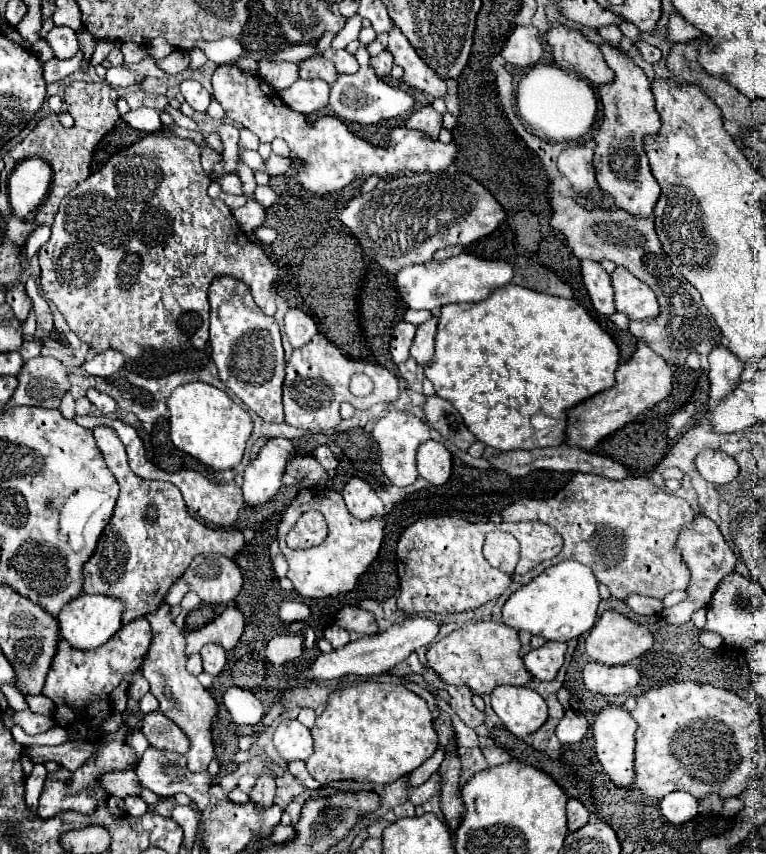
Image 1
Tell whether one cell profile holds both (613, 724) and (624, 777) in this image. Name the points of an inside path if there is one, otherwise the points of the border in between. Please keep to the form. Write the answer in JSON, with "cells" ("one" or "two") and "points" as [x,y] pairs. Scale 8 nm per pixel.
{"cells":"one","points":[[621,757],[623,776]]}

